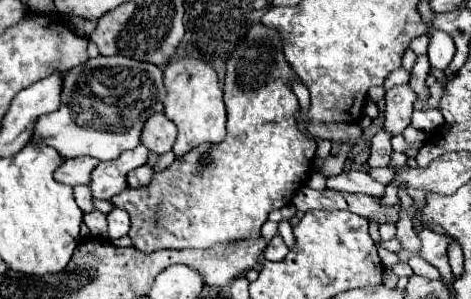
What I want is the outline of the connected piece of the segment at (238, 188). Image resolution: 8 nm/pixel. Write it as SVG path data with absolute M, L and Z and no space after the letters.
M261 22L253 24L249 28L247 36L245 36L245 42L227 60L227 72L225 72L225 84L223 84L223 92L225 92L223 98L225 98L225 106L227 106L227 138L225 138L225 142L209 146L207 152L199 152L199 148L195 148L189 154L185 154L185 158L175 160L167 170L157 172L147 186L141 186L137 190L127 188L125 192L121 192L119 196L113 196L109 200L113 206L117 206L117 208L121 208L129 214L131 230L129 230L128 235L131 238L131 246L135 250L139 250L143 254L151 254L155 250L167 250L167 248L207 248L207 246L213 246L213 244L227 244L227 242L241 240L241 238L261 236L261 226L267 220L267 214L271 210L287 206L291 202L291 198L295 196L295 192L303 186L303 182L307 182L307 178L311 176L311 162L313 162L313 156L317 152L317 142L313 138L305 136L297 126L295 114L299 110L299 102L297 102L297 96L291 90L291 82L295 82L295 80L299 80L299 78L283 56L283 38L279 36L279 32L275 32L273 28L267 28Z

